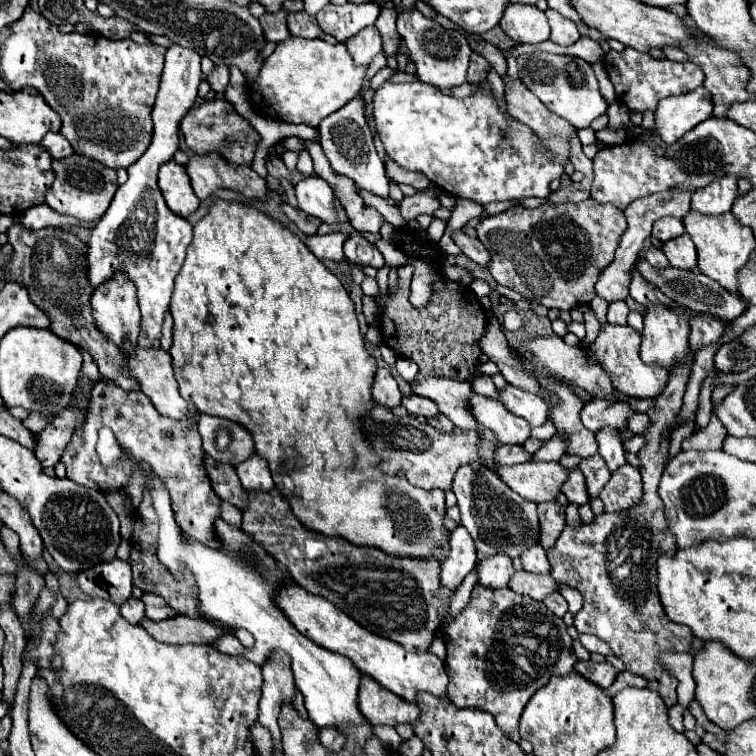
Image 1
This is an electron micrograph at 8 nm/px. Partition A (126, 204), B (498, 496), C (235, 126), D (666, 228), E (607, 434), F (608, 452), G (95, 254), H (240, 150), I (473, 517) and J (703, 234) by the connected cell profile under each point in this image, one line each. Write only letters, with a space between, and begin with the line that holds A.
A G
B I
C H
D
E F
J

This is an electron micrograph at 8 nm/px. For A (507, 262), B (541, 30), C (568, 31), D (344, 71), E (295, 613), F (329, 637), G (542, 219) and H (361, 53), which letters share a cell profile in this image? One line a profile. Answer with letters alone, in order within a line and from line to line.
A G
B
C
D
E F
H

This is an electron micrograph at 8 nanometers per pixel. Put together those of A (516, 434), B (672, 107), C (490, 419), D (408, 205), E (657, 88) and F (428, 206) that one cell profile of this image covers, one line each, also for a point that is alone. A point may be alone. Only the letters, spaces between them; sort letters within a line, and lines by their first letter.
A C
B
D F
E

